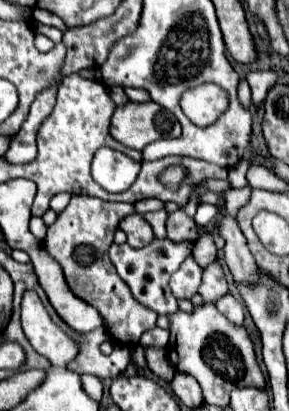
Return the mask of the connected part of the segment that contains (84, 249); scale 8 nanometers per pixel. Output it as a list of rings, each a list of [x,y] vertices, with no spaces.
[[[72,196],[70,204],[58,214],[56,222],[48,228],[44,246],[52,258],[56,258],[64,270],[66,282],[72,292],[92,304],[104,316],[106,330],[110,336],[122,344],[136,344],[144,330],[156,326],[156,312],[142,306],[130,292],[124,280],[118,278],[110,258],[108,248],[114,242],[114,232],[122,218],[134,214],[134,204],[106,202],[94,196]]]

